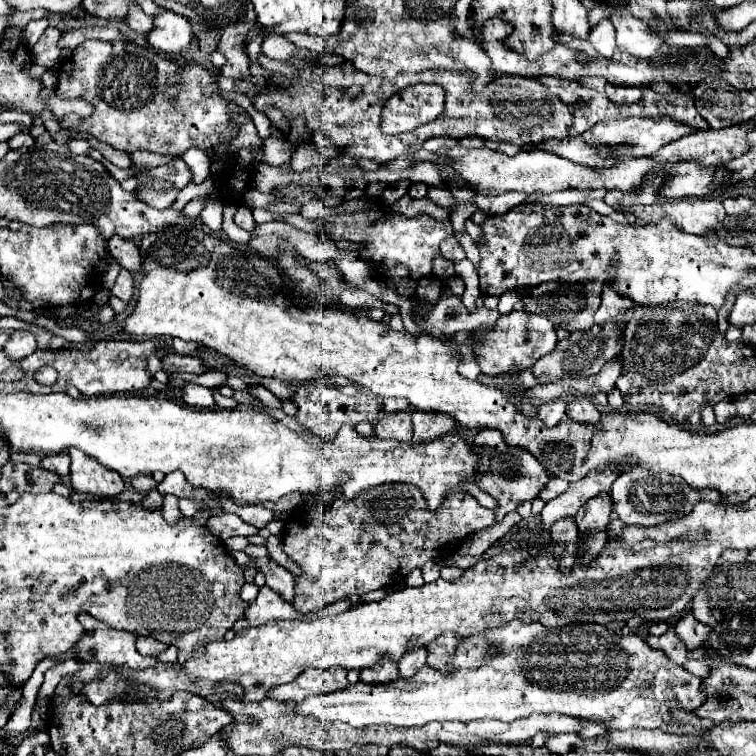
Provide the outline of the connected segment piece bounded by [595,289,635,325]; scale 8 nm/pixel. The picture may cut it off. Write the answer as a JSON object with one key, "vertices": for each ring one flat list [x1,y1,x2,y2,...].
{"vertices":[[607,289,601,297,601,307,595,313,595,323,603,325,607,319,617,319,619,315,629,313,633,307,635,303,631,303,631,299,625,299,617,295,613,289]]}

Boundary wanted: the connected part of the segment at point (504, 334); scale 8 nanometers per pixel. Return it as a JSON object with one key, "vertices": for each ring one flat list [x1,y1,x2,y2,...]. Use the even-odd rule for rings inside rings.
{"vertices":[[513,311,507,317,499,317,493,331,489,331,489,335,493,335,493,339,489,339,489,347,487,347,487,339,481,339,483,345,473,345,473,351,477,353,477,361,481,367,481,373,485,375,501,375,501,373,513,373,513,371,521,371,521,369,529,369,533,367,533,363,547,355,555,343,557,343,557,335,555,335,555,327,549,319,529,313,529,311],[483,353,491,353,491,357,499,357,499,359,507,359,513,365,483,365]]}

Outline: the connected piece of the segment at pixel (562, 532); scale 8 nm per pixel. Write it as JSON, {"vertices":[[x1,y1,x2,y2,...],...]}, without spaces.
{"vertices":[[563,517,559,521,555,521,551,525,551,537,553,541,563,541,567,543,567,551,569,555,573,555,573,539,579,537,579,529,577,529,577,523,573,517]]}

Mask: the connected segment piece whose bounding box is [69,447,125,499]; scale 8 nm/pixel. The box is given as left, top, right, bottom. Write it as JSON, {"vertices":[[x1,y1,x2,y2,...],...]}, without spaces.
{"vertices":[[71,447,71,485,79,493,93,493,97,497,115,497,123,491,123,479,115,471,107,471,101,463,95,463,89,455,83,455,83,451]]}

